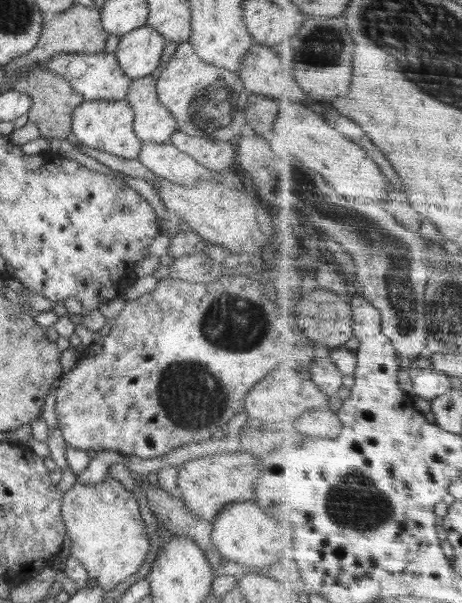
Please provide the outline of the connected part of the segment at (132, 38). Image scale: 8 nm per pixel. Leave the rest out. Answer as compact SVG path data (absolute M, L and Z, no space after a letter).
M146 24L120 37L118 49L114 52L122 71L132 79L156 76L164 65L162 60L166 38L158 30Z

